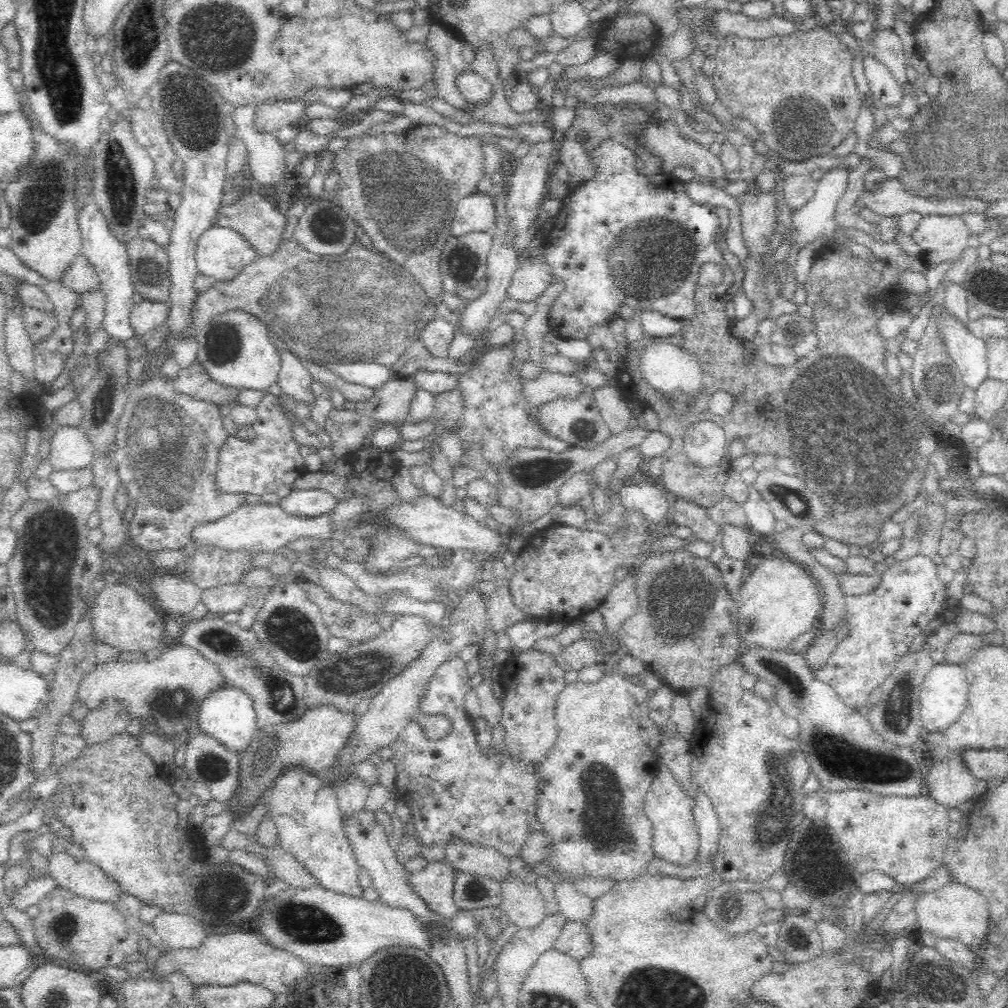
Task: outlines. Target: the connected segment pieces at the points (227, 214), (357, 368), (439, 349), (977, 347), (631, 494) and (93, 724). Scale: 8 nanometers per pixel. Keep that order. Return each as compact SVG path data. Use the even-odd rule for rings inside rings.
M254 188L249 194L244 194L237 201L219 208L215 212L213 222L218 226L230 228L230 230L243 236L258 257L270 256L280 248L283 240L282 232L286 226L286 217L278 211L268 196L261 194Z
M350 362L350 363L333 363L326 364L330 371L342 377L342 379L354 384L361 384L366 388L376 390L380 388L384 382L395 377L392 368L378 364L376 362Z
M440 316L431 317L431 319L423 325L420 335L424 339L426 349L432 355L440 358L448 357L448 350L454 339L456 328L449 321Z
M946 310L938 321L944 343L948 347L948 355L962 372L962 380L967 388L975 391L988 377L985 338L973 335L968 330L968 324L954 320Z
M659 482L624 483L616 492L621 504L643 512L651 522L666 522L666 514L672 508L672 499Z
M115 700L104 702L89 711L80 724L80 734L85 744L93 745L101 743L114 735L126 733L126 728L132 722L125 716L125 710L115 704Z

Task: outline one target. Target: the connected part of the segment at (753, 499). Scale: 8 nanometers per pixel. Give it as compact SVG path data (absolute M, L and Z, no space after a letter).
M751 486L743 510L745 511L747 529L752 530L753 534L757 536L774 534L776 518L772 509L770 509L768 502Z

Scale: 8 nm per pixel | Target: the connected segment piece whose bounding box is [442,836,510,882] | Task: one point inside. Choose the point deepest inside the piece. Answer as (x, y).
(477, 859)

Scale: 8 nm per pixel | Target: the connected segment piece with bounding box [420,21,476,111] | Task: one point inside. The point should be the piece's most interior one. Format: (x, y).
(452, 57)

